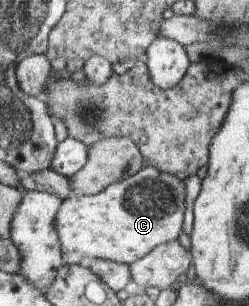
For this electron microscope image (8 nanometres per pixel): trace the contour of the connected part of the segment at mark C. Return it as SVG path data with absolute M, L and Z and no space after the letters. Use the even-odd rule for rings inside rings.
M145 166L136 175L113 183L107 190L93 195L74 195L63 201L56 218L56 227L61 239L65 265L85 264L96 258L133 264L146 257L156 247L176 242L182 235L186 213L186 183L177 175L160 171L160 168Z

